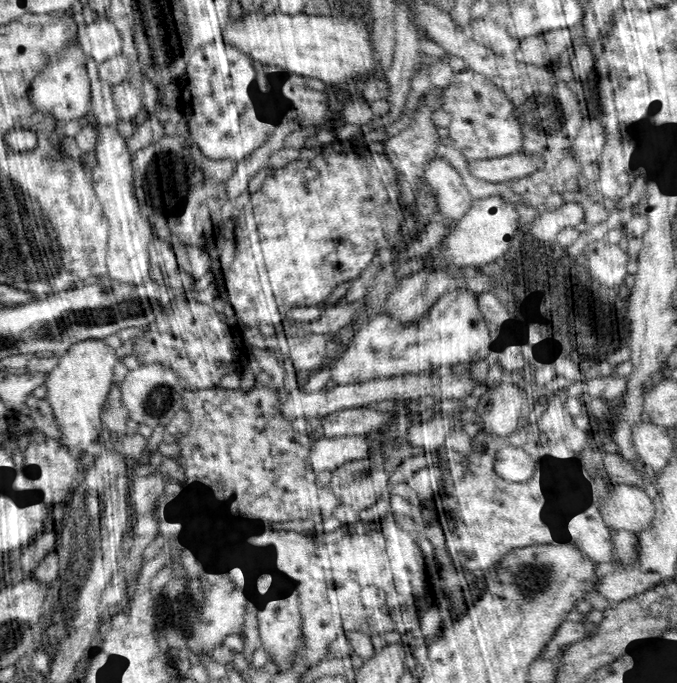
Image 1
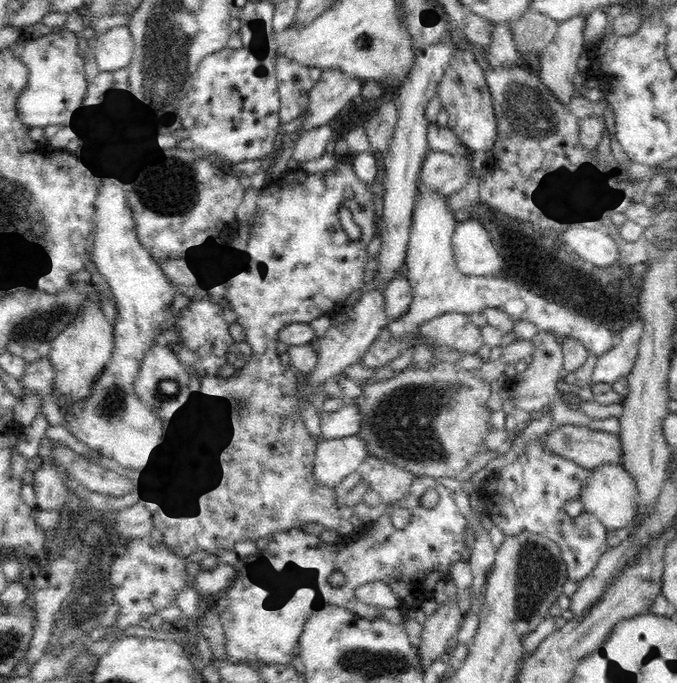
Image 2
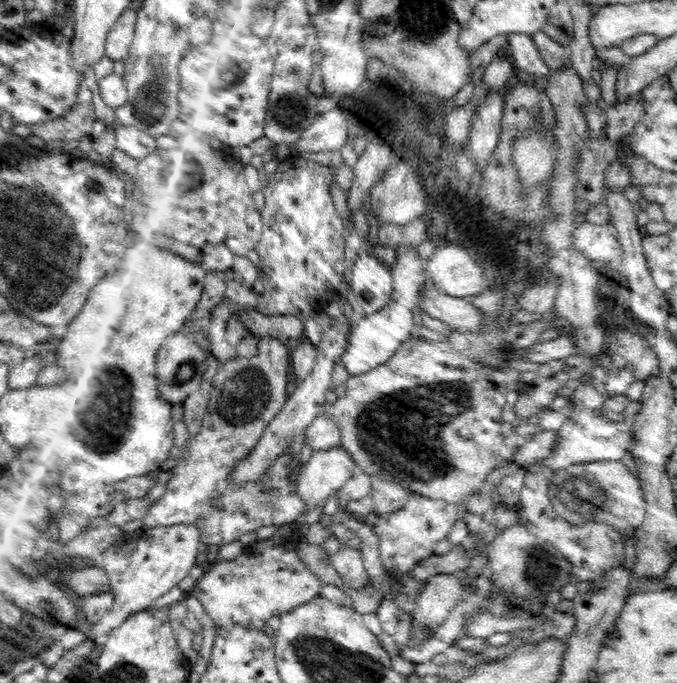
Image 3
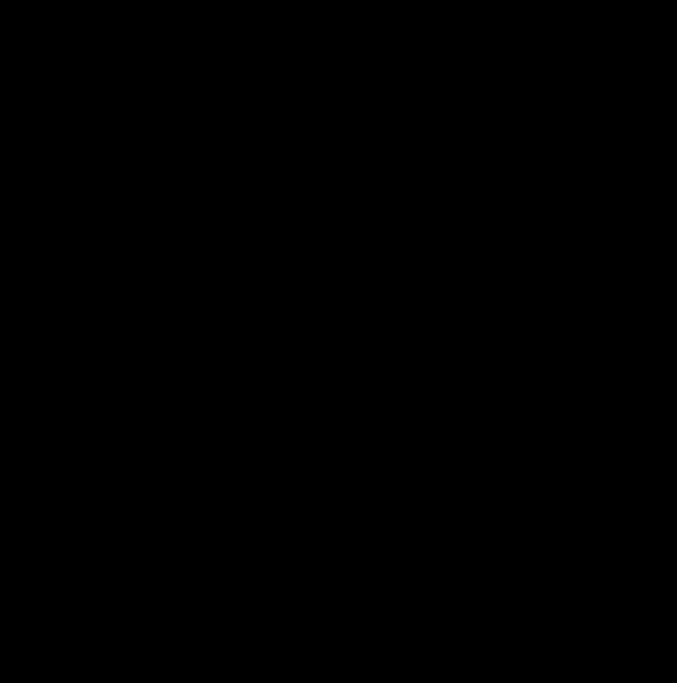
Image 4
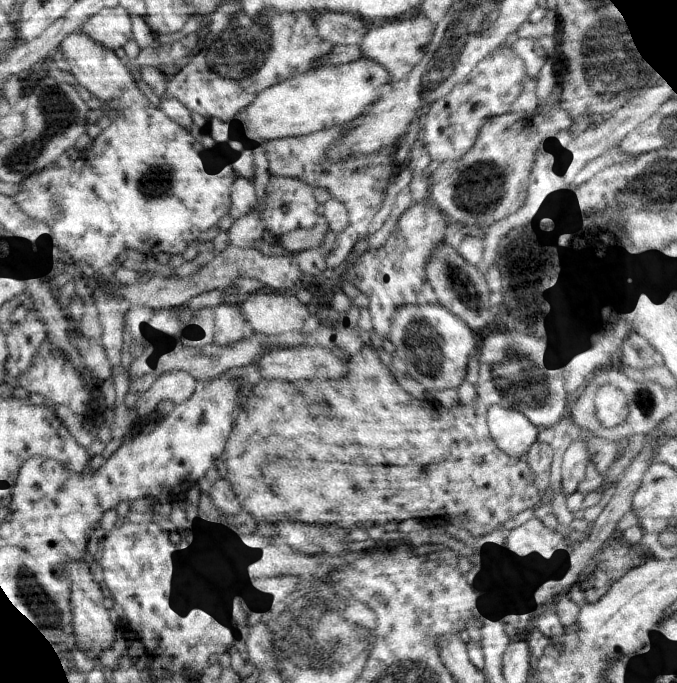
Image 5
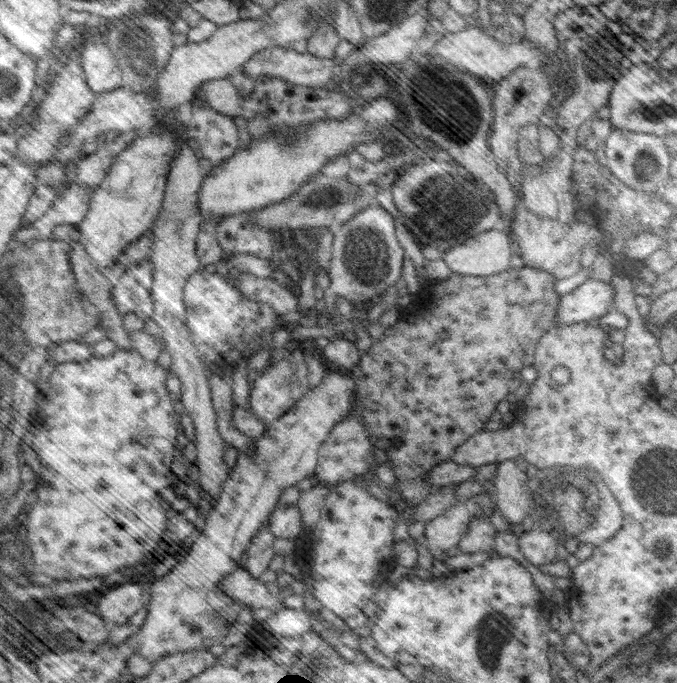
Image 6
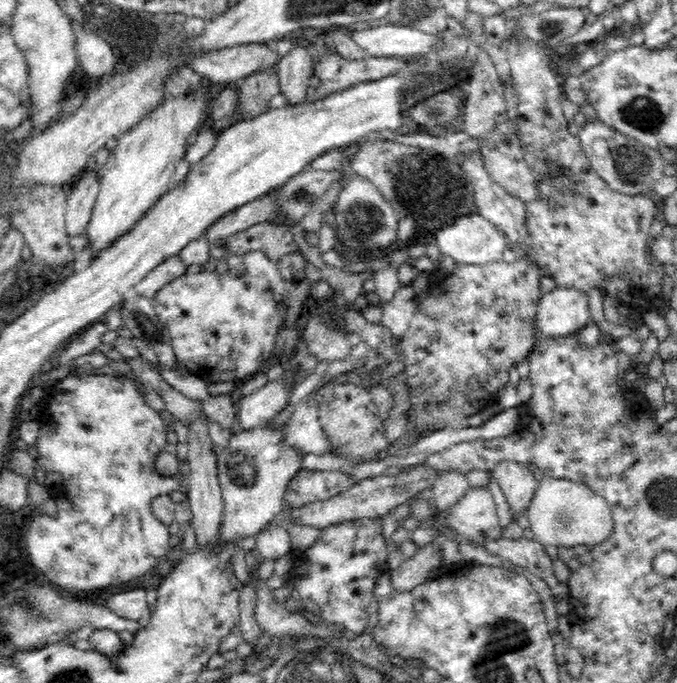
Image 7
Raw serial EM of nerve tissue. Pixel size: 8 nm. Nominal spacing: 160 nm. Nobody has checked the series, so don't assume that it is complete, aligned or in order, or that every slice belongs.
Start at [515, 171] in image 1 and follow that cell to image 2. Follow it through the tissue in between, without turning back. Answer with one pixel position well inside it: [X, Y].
[440, 174]

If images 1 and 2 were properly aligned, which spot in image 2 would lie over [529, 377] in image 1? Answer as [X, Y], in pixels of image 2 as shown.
[542, 368]

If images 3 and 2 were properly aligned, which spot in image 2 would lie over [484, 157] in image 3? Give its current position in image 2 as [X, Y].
[479, 152]

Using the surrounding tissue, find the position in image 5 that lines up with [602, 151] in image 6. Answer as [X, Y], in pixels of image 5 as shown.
[647, 461]

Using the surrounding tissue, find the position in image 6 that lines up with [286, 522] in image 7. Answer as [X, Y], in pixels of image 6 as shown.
[292, 514]

